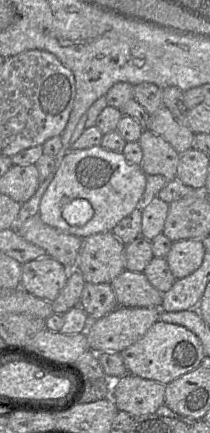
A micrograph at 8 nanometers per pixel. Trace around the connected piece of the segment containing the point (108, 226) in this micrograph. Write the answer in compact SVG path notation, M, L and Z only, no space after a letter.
M101 145L70 150L43 194L38 214L45 224L82 239L98 233L112 232L122 219L139 207L146 188L146 176L141 166L128 163L122 153L106 150Z

